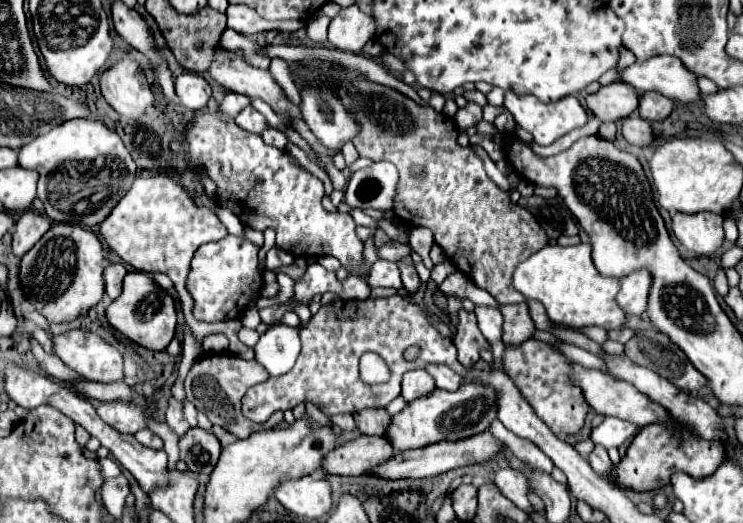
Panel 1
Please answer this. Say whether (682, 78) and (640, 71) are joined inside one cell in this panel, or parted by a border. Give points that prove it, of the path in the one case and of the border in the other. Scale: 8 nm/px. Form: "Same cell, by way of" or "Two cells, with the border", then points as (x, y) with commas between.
Same cell, by way of (654, 70)

